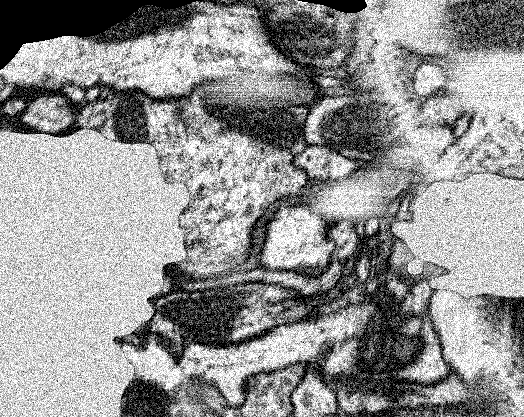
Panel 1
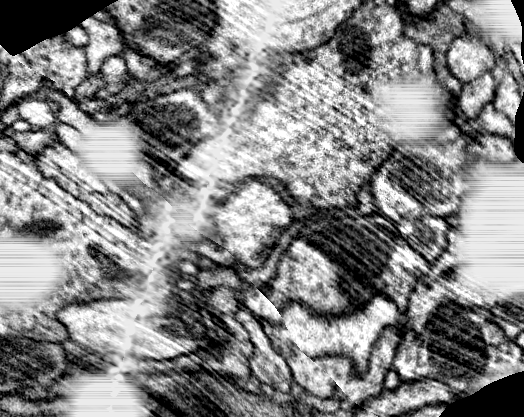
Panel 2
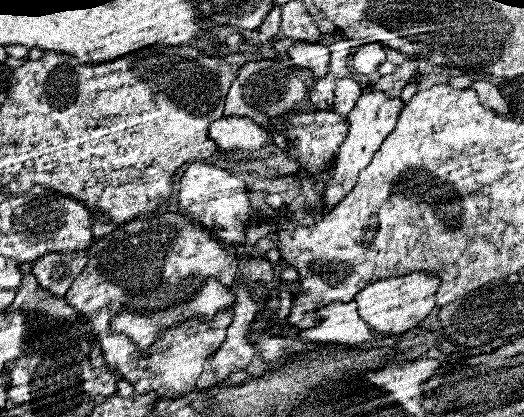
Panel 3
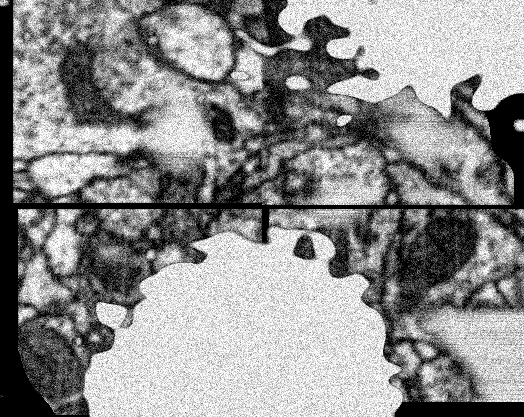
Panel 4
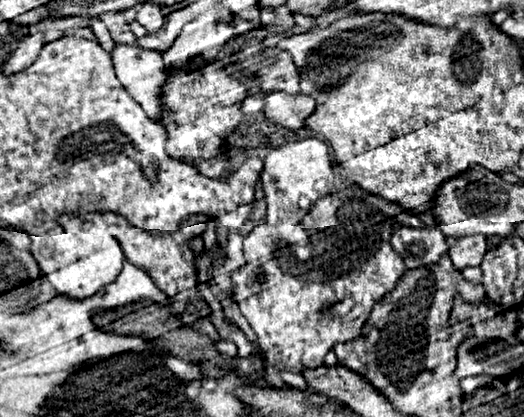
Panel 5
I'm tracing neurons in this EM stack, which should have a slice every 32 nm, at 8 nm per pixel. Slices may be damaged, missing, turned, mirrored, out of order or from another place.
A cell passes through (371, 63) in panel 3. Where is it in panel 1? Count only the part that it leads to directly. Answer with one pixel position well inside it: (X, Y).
(429, 78)

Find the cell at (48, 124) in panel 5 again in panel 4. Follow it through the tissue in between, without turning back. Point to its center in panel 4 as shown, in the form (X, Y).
(63, 67)

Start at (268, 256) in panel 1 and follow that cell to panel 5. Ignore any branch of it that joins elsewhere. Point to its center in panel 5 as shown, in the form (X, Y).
(294, 175)

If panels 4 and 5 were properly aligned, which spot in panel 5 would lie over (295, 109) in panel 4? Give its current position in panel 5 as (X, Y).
(199, 322)

